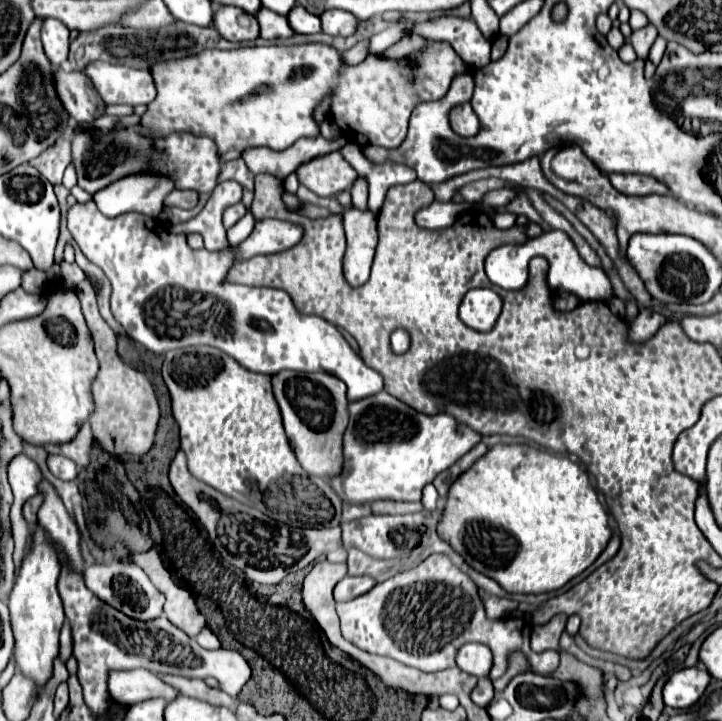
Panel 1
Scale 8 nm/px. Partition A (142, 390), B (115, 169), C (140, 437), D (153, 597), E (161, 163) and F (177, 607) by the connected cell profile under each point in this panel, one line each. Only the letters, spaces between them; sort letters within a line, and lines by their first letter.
A C
B E
D
F

